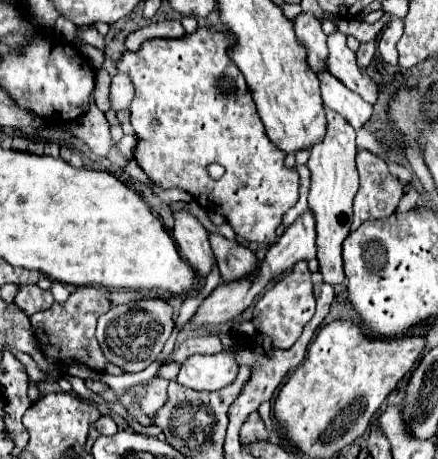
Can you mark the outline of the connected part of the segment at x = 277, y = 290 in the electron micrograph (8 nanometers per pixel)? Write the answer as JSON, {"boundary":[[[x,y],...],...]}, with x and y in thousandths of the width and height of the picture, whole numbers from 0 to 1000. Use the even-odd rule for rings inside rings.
{"boundary":[[[685,569],[685,577],[671,577],[671,586],[658,599],[644,599],[644,608],[616,634],[607,634],[603,647],[584,660],[575,704],[594,725],[626,734],[621,739],[626,756],[658,760],[676,747],[694,708],[712,695],[717,669],[721,669],[721,660],[717,660],[717,643],[712,643],[708,590],[699,582],[699,569]]]}

